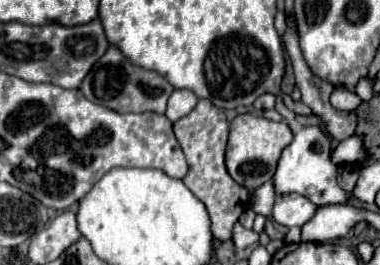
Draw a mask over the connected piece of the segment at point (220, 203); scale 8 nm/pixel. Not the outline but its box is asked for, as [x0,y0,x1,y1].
[174,100,250,240]

